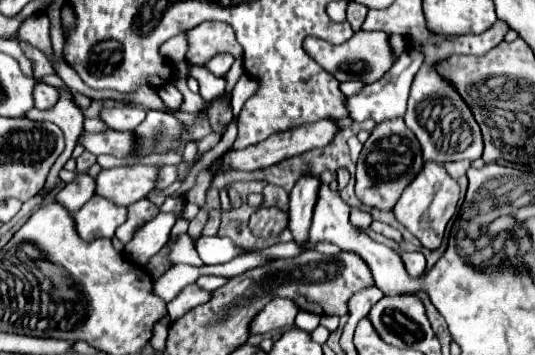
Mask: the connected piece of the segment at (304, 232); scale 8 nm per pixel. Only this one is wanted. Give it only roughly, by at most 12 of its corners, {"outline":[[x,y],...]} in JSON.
{"outline":[[302,178],[290,192],[288,230],[308,242],[318,178]]}

